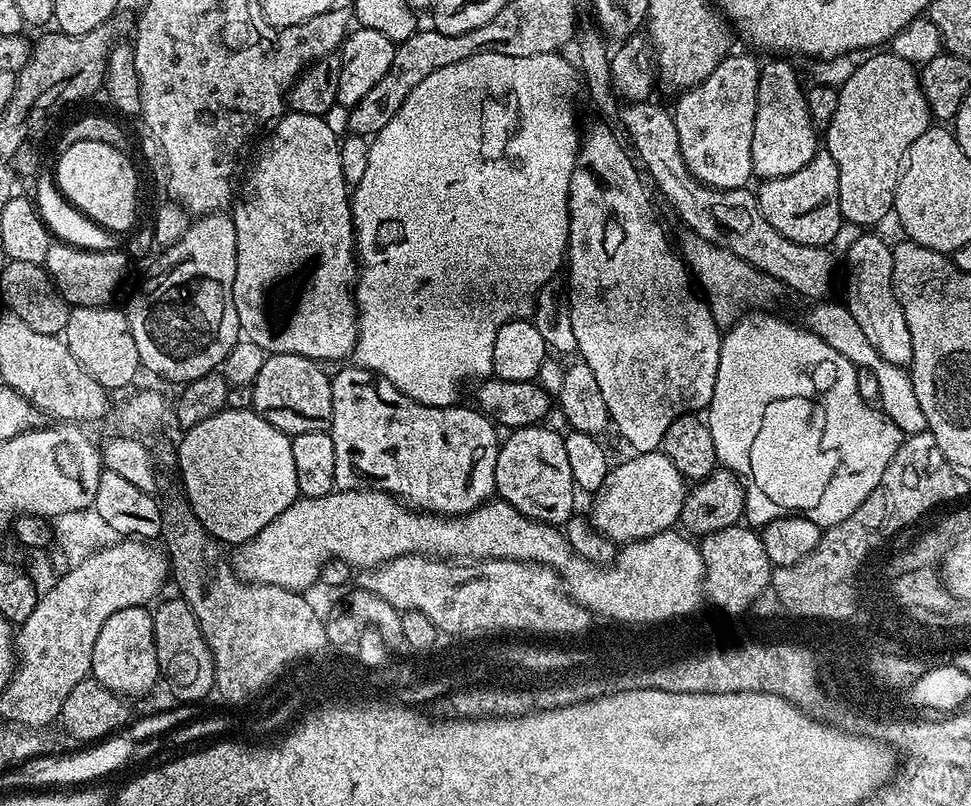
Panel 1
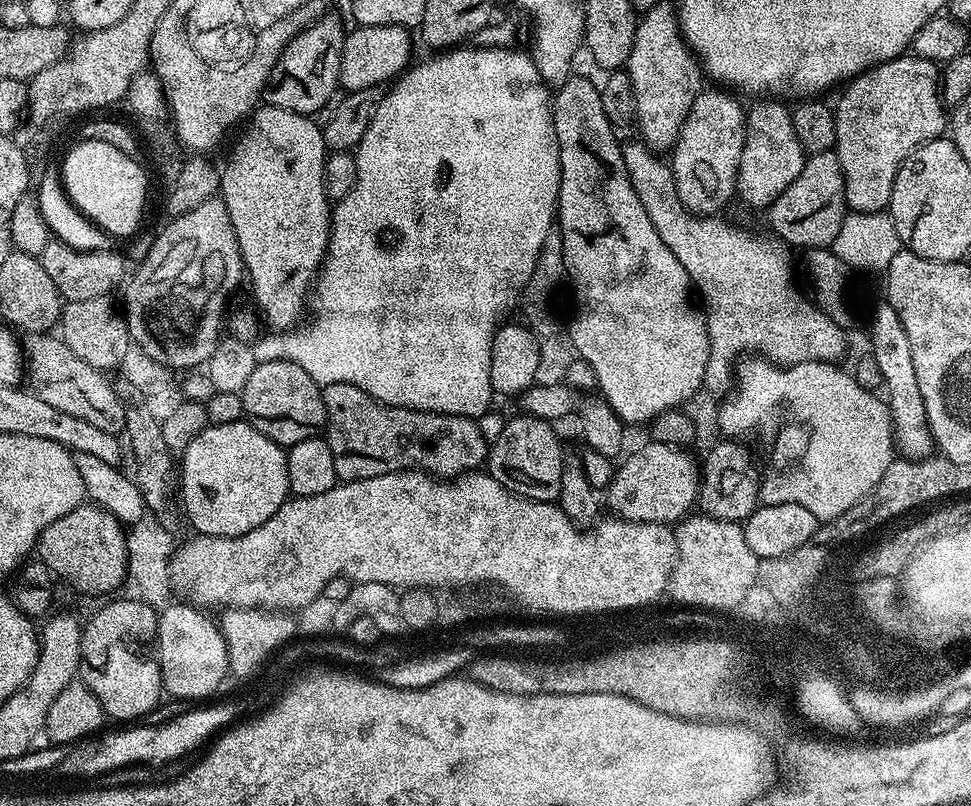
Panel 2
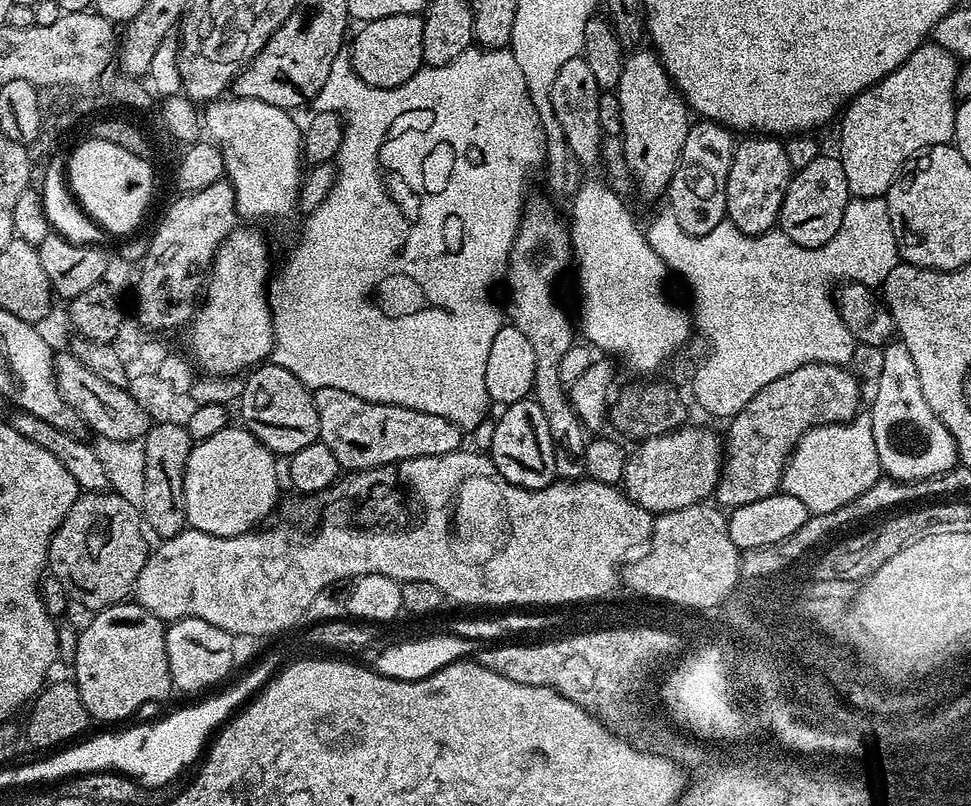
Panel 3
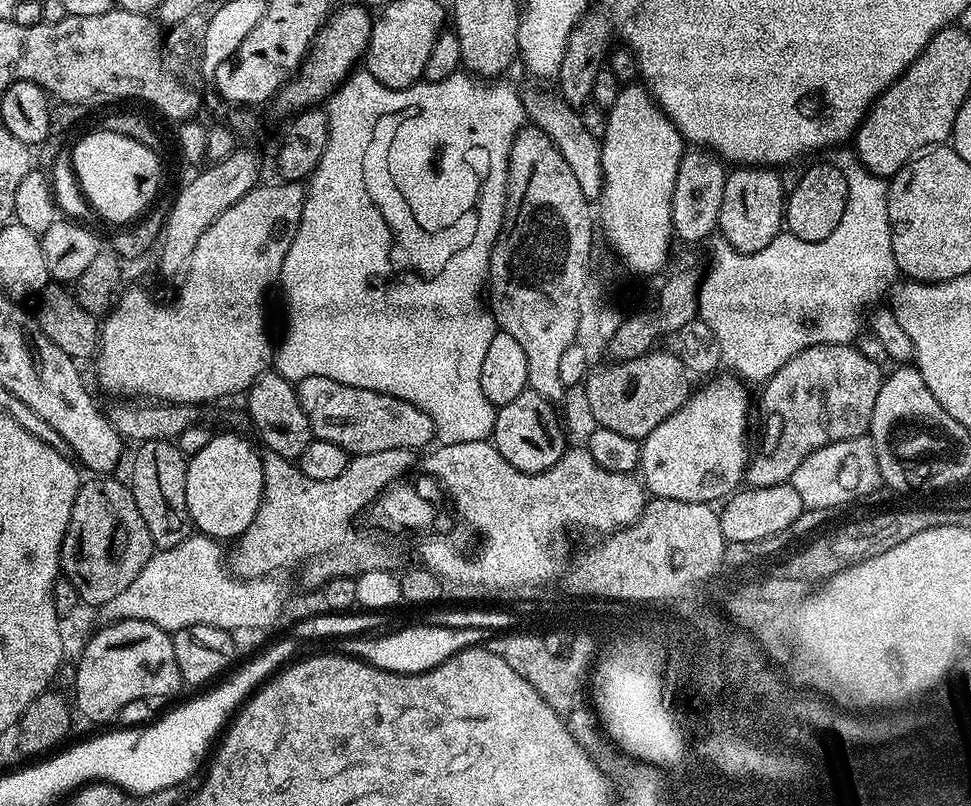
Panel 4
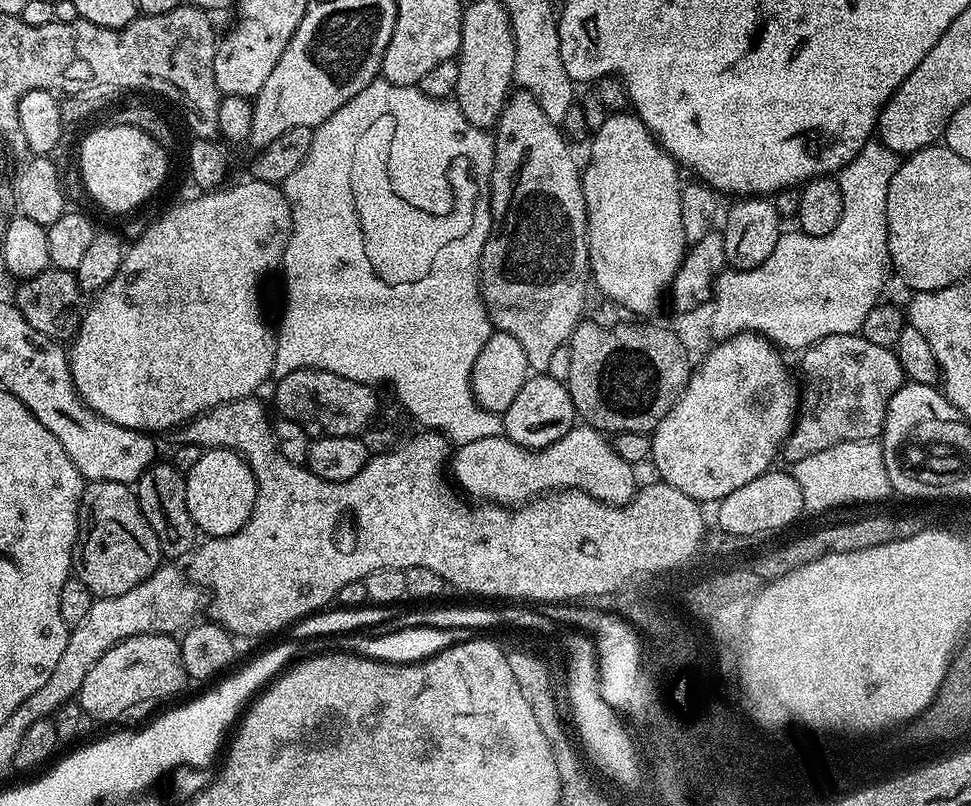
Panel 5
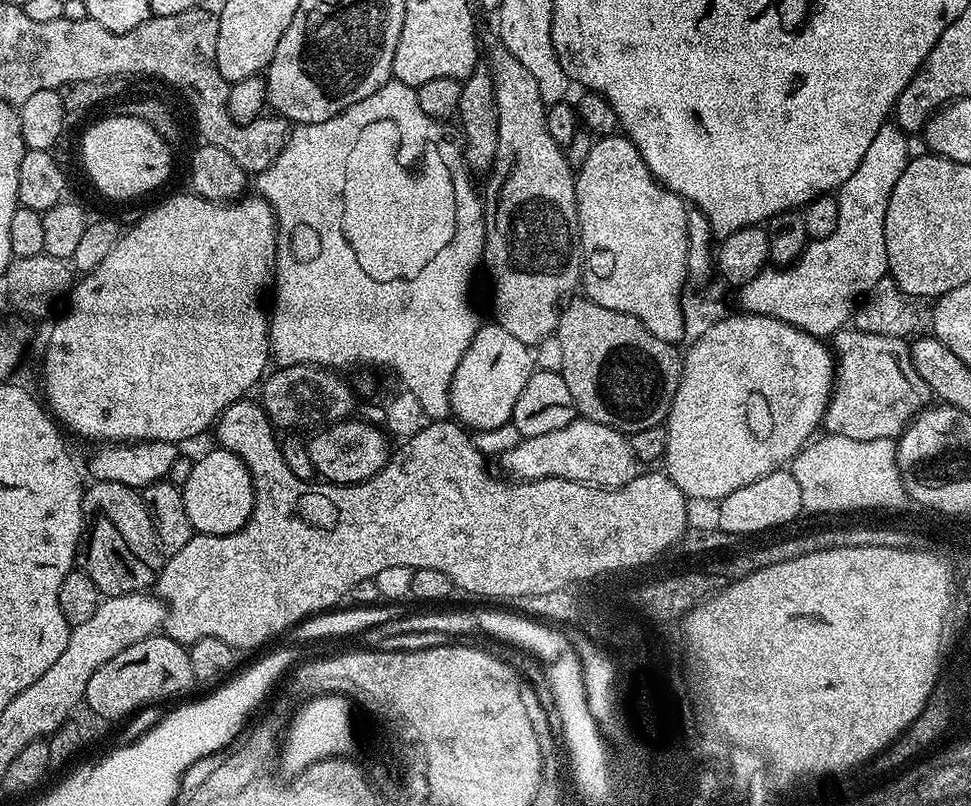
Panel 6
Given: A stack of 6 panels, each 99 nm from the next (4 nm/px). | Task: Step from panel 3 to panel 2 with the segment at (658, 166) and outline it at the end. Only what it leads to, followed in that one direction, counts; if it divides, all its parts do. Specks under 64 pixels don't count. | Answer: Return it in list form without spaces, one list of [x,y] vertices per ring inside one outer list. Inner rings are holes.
[[[657,2],[639,17],[626,71],[632,84],[635,123],[639,135],[644,135],[641,136],[643,143],[656,150],[675,145],[682,122],[686,114],[690,114],[690,106],[700,97],[702,65],[680,31],[678,12],[673,5],[671,8]]]

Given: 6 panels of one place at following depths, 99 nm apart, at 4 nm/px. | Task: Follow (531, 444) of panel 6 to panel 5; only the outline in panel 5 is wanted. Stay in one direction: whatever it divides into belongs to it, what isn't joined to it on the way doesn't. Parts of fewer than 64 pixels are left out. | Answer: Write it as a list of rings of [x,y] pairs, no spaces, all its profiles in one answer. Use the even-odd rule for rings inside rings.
[[[573,426],[569,432],[562,434],[562,438],[558,438],[558,442],[539,450],[518,446],[505,435],[482,438],[478,442],[466,442],[451,453],[450,472],[451,475],[452,472],[456,475],[457,482],[473,496],[473,501],[501,506],[520,506],[538,496],[566,488],[577,488],[603,504],[623,506],[631,502],[638,491],[637,469],[630,462],[626,462],[626,458],[619,457],[611,439],[605,433],[587,426]]]

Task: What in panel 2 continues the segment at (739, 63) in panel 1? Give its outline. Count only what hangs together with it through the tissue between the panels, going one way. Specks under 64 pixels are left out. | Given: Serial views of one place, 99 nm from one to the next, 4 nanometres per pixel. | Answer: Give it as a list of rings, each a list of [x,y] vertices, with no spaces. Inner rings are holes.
[[[701,91],[700,97],[694,102],[694,106],[690,106],[690,114],[686,114],[686,118],[680,127],[680,136],[671,149],[671,152],[673,151],[672,160],[670,159],[672,183],[676,186],[678,198],[682,202],[682,206],[686,206],[689,212],[699,214],[704,218],[719,213],[716,211],[737,191],[742,146],[746,138],[745,105],[740,105],[731,96],[731,94],[733,95],[731,91],[720,91],[724,92]]]

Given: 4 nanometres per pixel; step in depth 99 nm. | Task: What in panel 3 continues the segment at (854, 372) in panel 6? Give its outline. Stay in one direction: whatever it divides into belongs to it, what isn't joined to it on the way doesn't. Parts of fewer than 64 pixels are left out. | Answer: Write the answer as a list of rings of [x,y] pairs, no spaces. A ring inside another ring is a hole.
[[[838,364],[798,366],[798,370],[790,370],[790,374],[774,378],[774,382],[762,386],[762,390],[758,390],[758,394],[754,394],[754,398],[746,402],[744,409],[727,421],[726,459],[723,461],[720,480],[714,493],[715,503],[721,509],[731,510],[746,506],[746,502],[758,502],[758,498],[770,498],[781,491],[784,468],[799,440],[810,429],[818,428],[822,424],[847,424],[861,411],[860,384],[848,371],[847,367]]]

